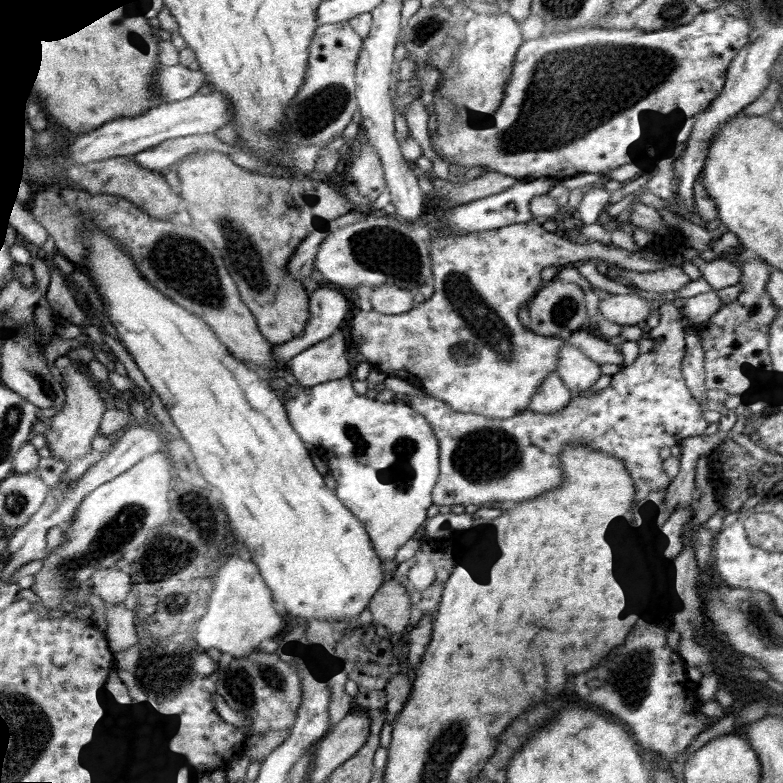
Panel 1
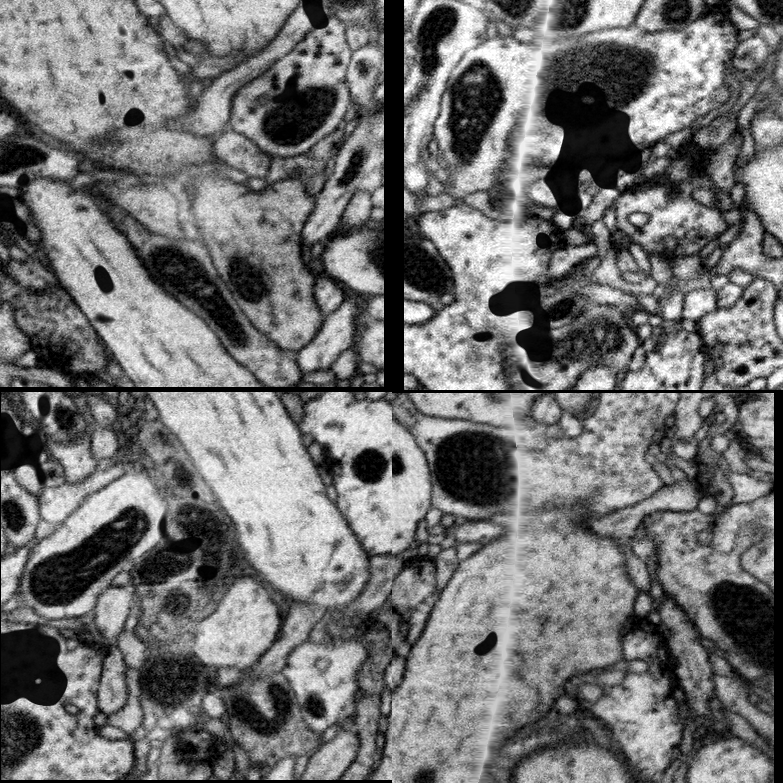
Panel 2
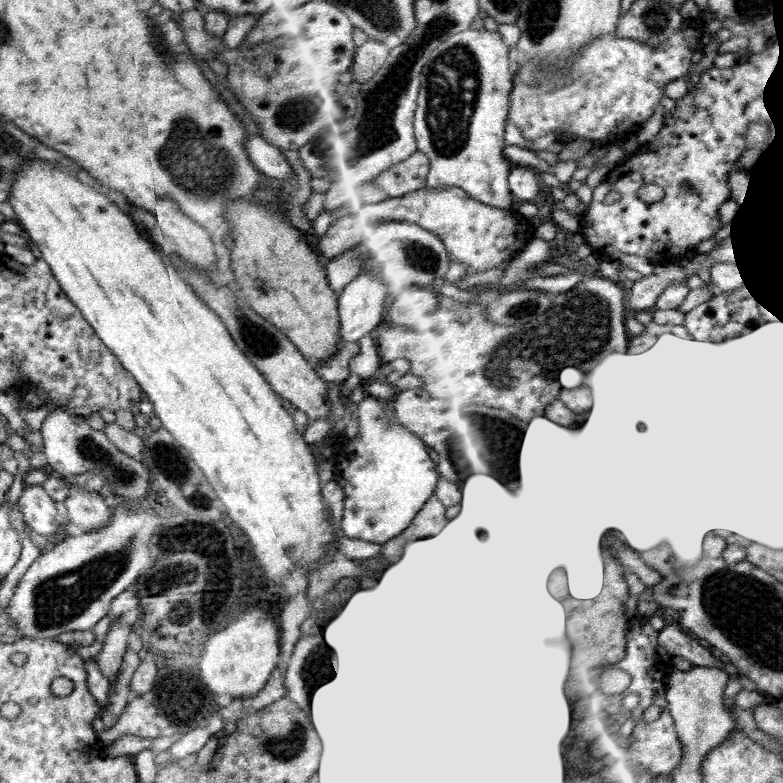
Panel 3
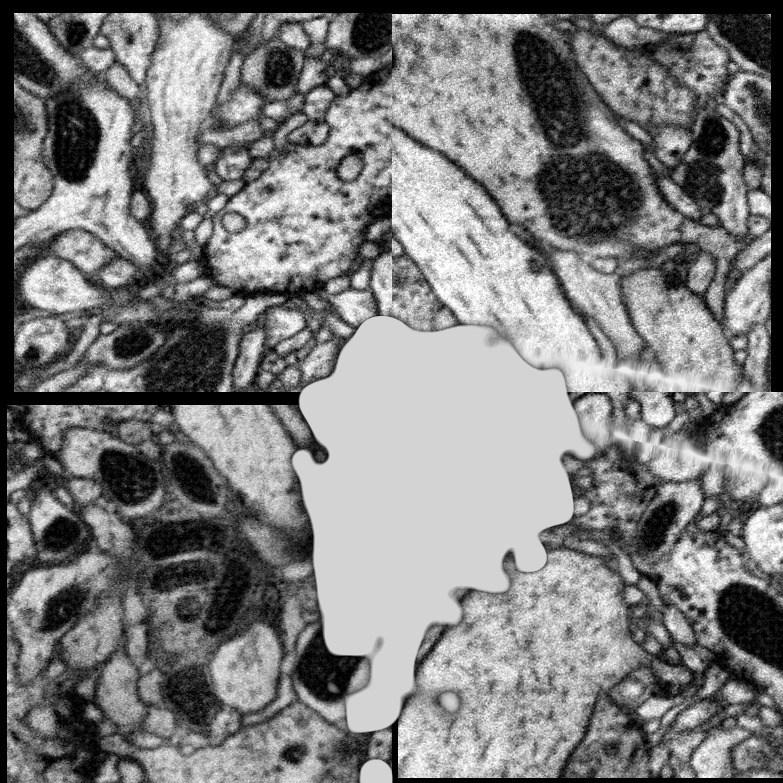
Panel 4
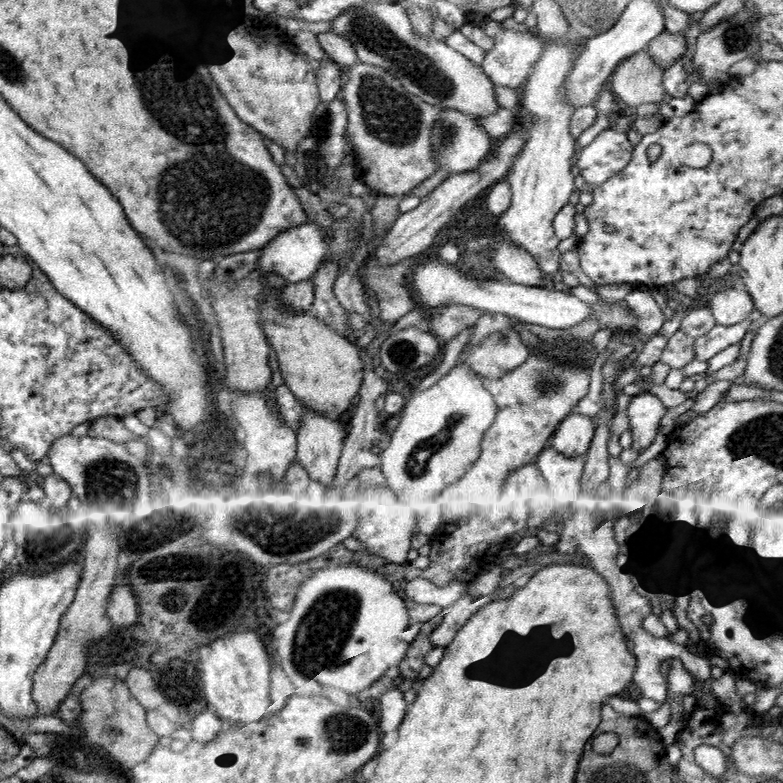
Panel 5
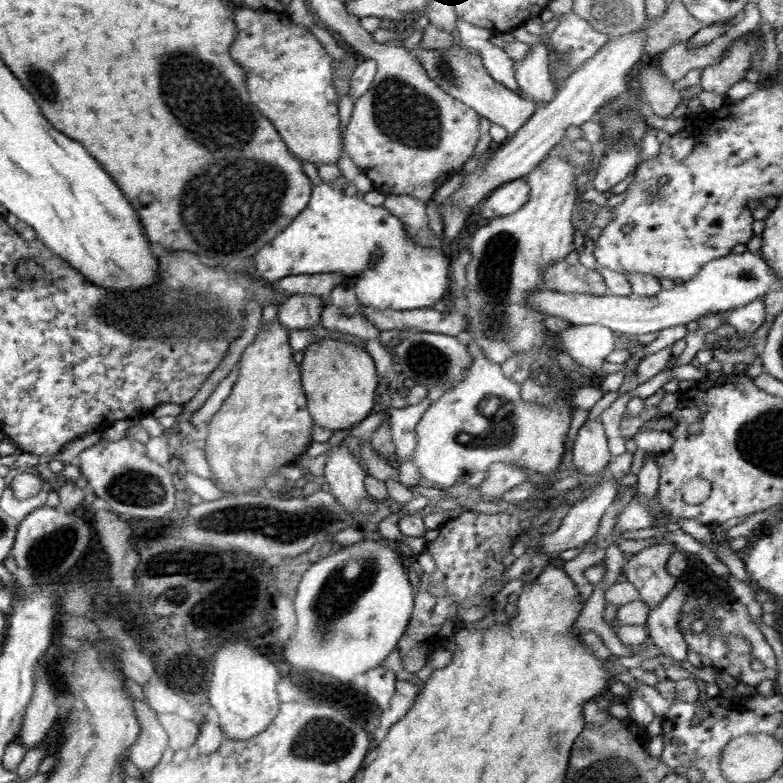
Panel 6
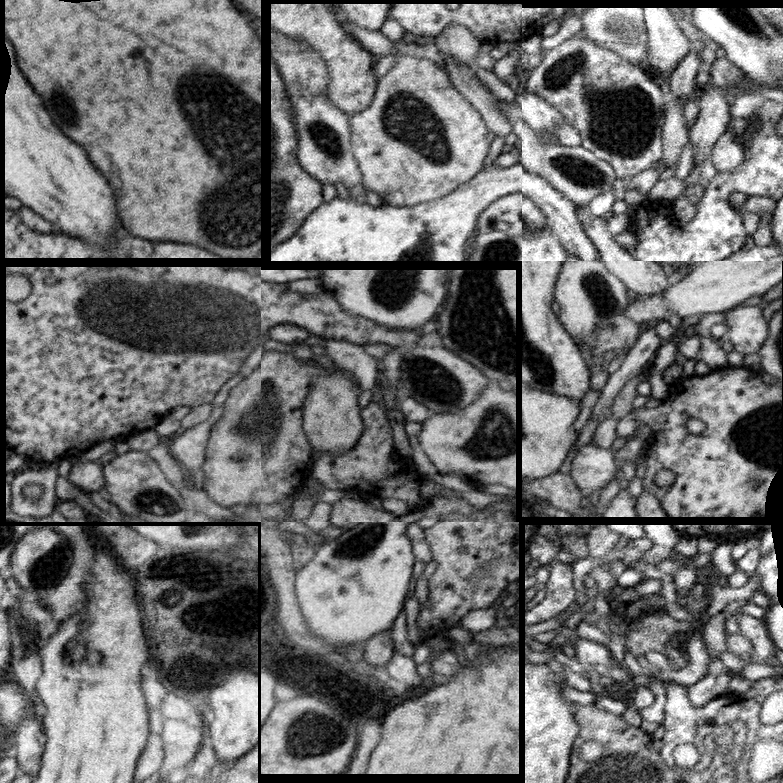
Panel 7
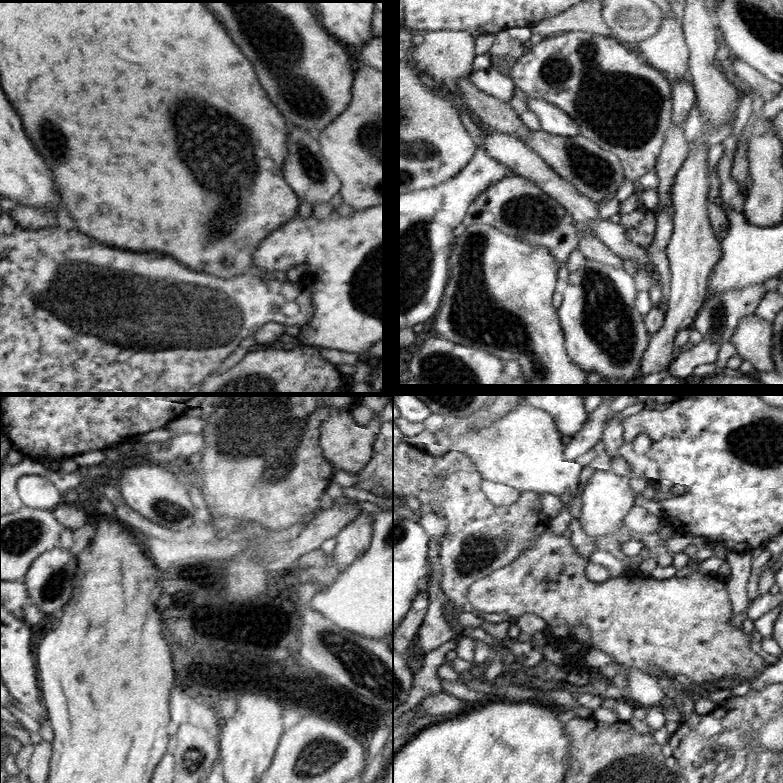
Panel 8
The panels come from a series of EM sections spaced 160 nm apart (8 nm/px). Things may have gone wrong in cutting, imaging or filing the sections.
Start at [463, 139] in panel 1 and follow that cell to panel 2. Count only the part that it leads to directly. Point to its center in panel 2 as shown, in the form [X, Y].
[613, 91]

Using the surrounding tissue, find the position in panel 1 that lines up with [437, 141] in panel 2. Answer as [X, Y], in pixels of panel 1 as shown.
[425, 137]

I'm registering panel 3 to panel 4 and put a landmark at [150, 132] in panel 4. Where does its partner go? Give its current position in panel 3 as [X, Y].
[527, 104]

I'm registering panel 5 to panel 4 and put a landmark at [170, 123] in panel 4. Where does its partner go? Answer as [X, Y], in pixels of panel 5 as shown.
[539, 116]

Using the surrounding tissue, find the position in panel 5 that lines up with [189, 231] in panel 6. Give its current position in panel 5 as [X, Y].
[175, 236]

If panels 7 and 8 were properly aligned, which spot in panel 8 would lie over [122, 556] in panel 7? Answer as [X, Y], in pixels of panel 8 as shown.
[135, 559]

